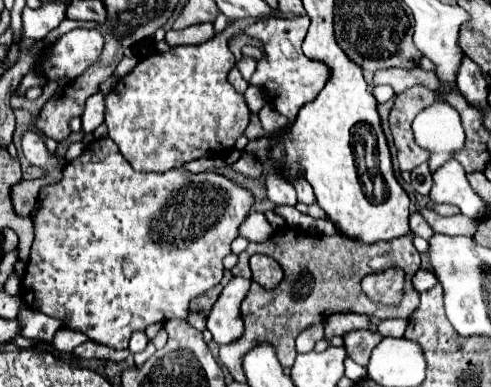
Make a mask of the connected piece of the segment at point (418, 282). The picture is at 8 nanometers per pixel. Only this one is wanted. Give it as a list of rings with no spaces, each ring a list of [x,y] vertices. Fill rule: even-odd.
[[[420,269],[420,271],[412,277],[412,283],[414,283],[414,289],[418,289],[418,293],[422,293],[422,291],[426,291],[426,289],[434,287],[434,285],[438,283],[438,279],[436,279],[430,271]]]

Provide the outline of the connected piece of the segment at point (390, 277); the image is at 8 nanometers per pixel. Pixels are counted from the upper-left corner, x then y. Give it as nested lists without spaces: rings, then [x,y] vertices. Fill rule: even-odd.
[[[386,269],[366,275],[362,279],[362,289],[366,291],[366,295],[382,303],[398,303],[402,297],[402,285],[404,285],[402,269]]]

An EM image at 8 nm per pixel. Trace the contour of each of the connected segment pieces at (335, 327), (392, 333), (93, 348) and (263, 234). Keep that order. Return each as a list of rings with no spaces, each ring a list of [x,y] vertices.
[[[340,313],[330,317],[324,323],[324,339],[332,339],[336,335],[344,337],[346,333],[358,331],[358,329],[368,329],[368,317],[366,315],[356,315],[356,313]]]
[[[388,319],[388,321],[380,321],[376,331],[382,337],[402,337],[404,329],[406,329],[406,321],[404,319]]]
[[[86,341],[82,343],[80,347],[74,349],[74,355],[76,357],[82,357],[82,359],[94,359],[94,357],[106,357],[106,347],[100,347],[100,345],[92,345],[92,341]]]
[[[250,211],[248,217],[244,219],[244,223],[240,225],[240,237],[248,239],[250,243],[268,241],[270,235],[272,235],[272,227],[270,227],[270,223],[266,221],[264,213]]]

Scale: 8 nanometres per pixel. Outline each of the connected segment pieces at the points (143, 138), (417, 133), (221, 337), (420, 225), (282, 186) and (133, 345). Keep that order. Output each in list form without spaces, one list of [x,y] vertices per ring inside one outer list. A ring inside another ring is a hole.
[[[264,18],[235,19],[223,32],[216,33],[214,39],[202,45],[174,47],[168,53],[156,53],[138,63],[136,69],[126,77],[122,77],[116,83],[116,87],[106,95],[104,121],[108,125],[108,137],[118,145],[120,153],[132,165],[134,171],[164,173],[170,169],[184,167],[188,161],[196,161],[202,157],[216,157],[218,153],[224,155],[234,149],[236,139],[244,135],[250,123],[250,115],[244,97],[236,93],[234,87],[226,81],[228,71],[236,63],[234,53],[228,47],[228,39],[260,19]]]
[[[442,101],[418,113],[412,127],[416,143],[432,151],[428,159],[430,171],[436,171],[440,165],[452,159],[452,151],[458,151],[464,145],[464,129],[460,125],[460,115],[454,107]]]
[[[232,277],[230,283],[222,289],[212,313],[208,315],[208,331],[214,335],[214,341],[218,345],[226,345],[242,337],[244,323],[240,317],[240,303],[244,301],[248,289],[248,279]]]
[[[414,211],[414,213],[410,213],[410,231],[414,233],[414,235],[418,235],[418,237],[422,237],[422,239],[430,239],[432,235],[434,235],[434,231],[432,231],[432,227],[424,221],[424,217],[418,213],[418,211]]]
[[[274,173],[274,177],[266,177],[266,191],[268,191],[268,199],[276,205],[296,205],[296,191],[292,185],[286,185],[286,181],[282,181],[282,177],[278,177],[278,173]]]
[[[134,333],[132,339],[130,339],[130,353],[140,353],[146,349],[146,343],[148,343],[148,337],[146,333]]]

